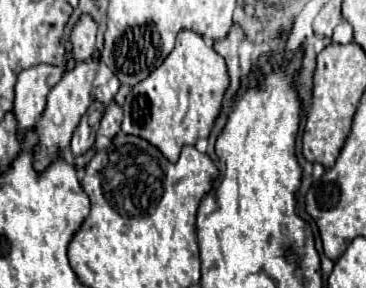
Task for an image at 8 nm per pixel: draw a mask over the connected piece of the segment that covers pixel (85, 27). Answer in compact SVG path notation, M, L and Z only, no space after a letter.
M82 16L80 22L72 30L72 46L74 46L74 60L88 60L96 52L96 32L98 24L90 16Z

